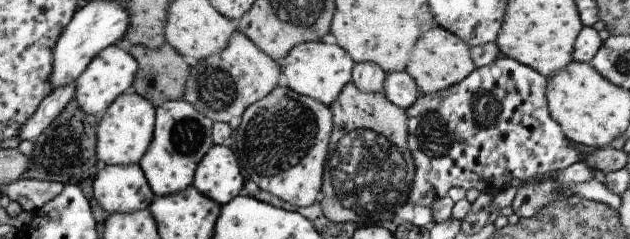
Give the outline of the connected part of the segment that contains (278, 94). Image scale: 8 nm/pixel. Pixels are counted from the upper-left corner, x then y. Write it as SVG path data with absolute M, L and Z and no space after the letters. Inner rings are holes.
M281 83L242 112L231 150L242 172L258 189L294 207L306 207L316 199L322 183L322 167L331 131L328 106L298 95Z

